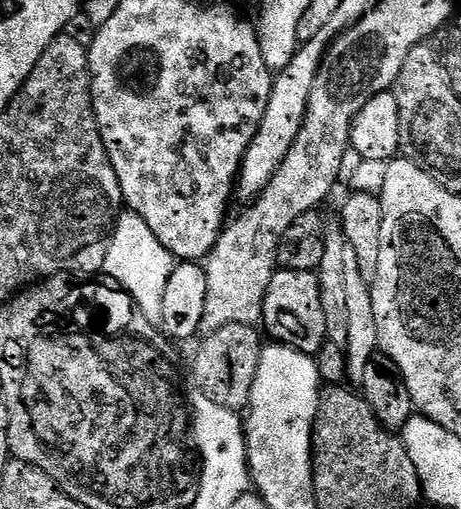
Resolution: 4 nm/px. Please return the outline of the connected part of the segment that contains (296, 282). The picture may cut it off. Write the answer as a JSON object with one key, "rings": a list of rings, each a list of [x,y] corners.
{"rings":[[[283,268],[275,272],[272,282],[268,282],[268,294],[264,294],[261,327],[271,341],[286,344],[298,352],[303,352],[305,356],[317,357],[318,351],[328,343],[317,271]]]}

